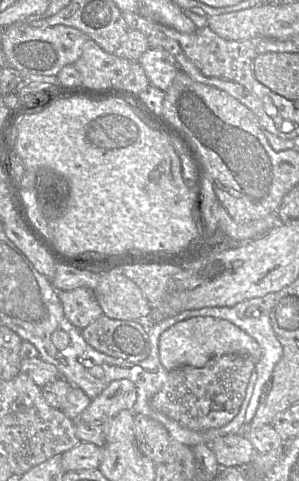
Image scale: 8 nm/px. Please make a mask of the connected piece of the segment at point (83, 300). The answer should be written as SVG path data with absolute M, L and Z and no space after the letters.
M80 287L73 290L57 290L66 318L80 330L103 315L94 290Z

